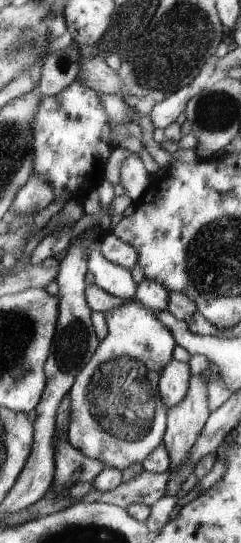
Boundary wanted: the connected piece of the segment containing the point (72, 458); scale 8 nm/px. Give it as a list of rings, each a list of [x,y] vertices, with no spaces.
[[[68,392],[60,400],[55,415],[55,468],[50,484],[52,493],[49,496],[51,498],[61,498],[69,495],[69,488],[75,487],[77,483],[87,486],[96,477],[96,474],[105,467],[100,460],[87,458],[82,452],[73,448],[65,438],[65,431],[69,424],[70,404],[71,400]]]

